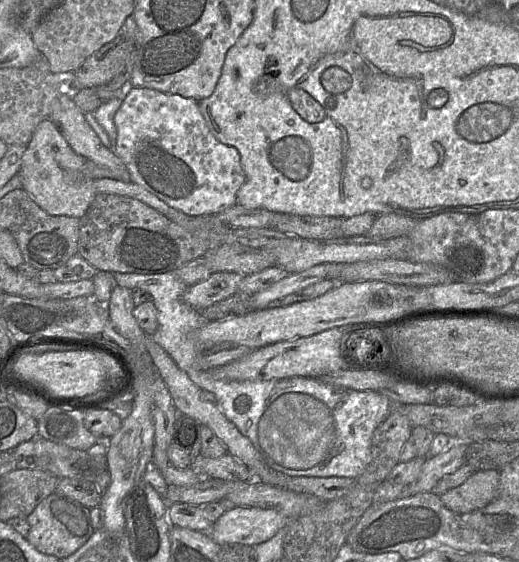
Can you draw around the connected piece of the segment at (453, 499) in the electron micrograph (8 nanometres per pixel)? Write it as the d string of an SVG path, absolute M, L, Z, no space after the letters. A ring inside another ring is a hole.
M476 471L461 485L442 494L440 499L451 511L463 514L482 508L500 496L500 473Z

